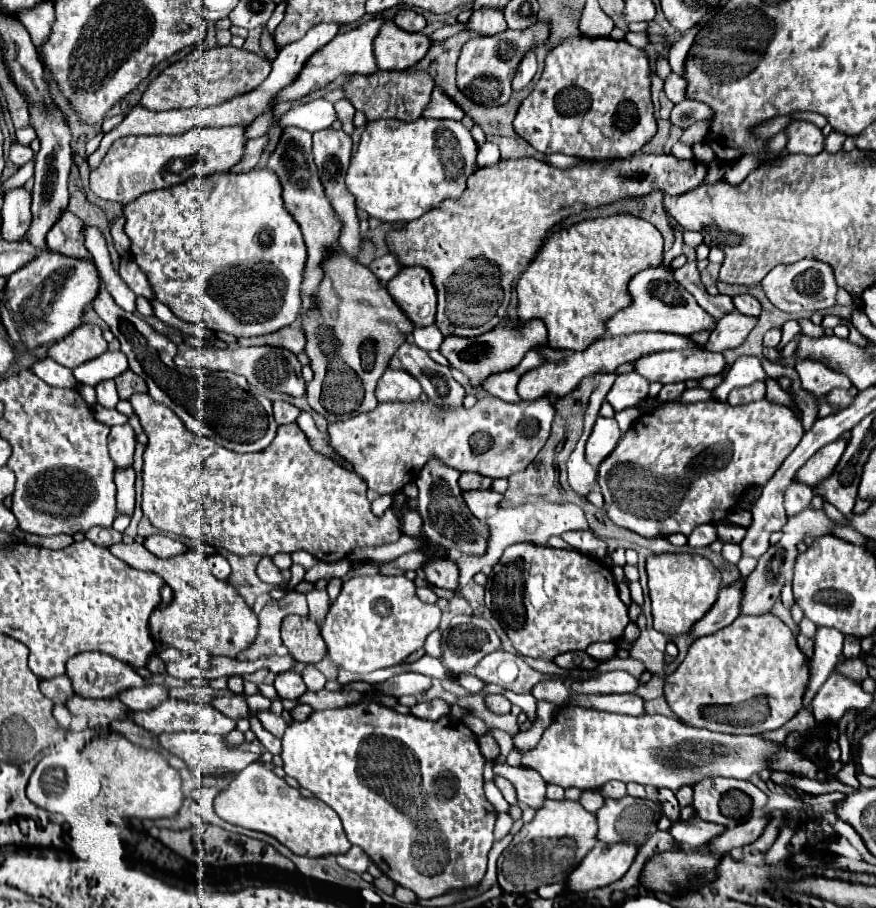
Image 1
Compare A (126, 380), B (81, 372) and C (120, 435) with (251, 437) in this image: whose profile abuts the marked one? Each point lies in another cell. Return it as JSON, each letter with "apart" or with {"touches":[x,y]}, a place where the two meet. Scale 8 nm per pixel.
{"A":{"touches":[141,377]},"B":{"touches":[126,357]},"C":"apart"}

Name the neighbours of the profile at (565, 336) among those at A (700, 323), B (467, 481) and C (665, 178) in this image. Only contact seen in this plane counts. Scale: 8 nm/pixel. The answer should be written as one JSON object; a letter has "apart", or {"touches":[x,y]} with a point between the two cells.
{"A":{"touches":[628,291]},"B":"apart","C":{"touches":[525,269]}}

